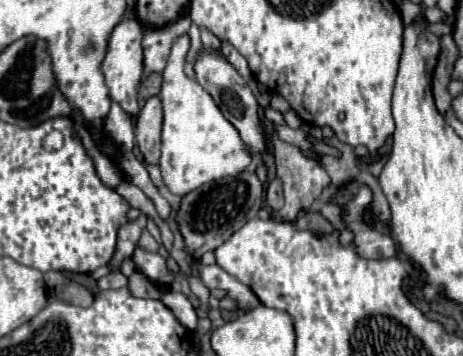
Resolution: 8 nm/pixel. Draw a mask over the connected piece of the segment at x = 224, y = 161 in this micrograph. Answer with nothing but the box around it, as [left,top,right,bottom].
[159,34,251,196]

